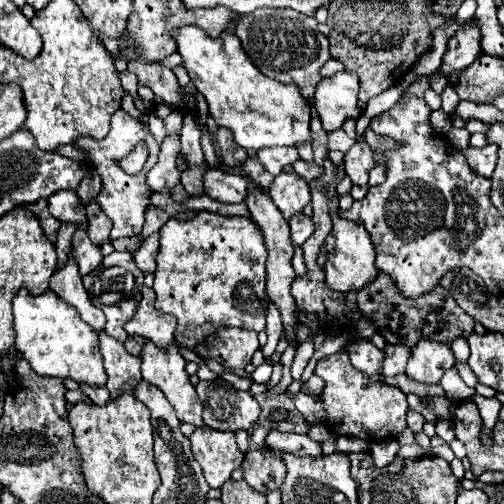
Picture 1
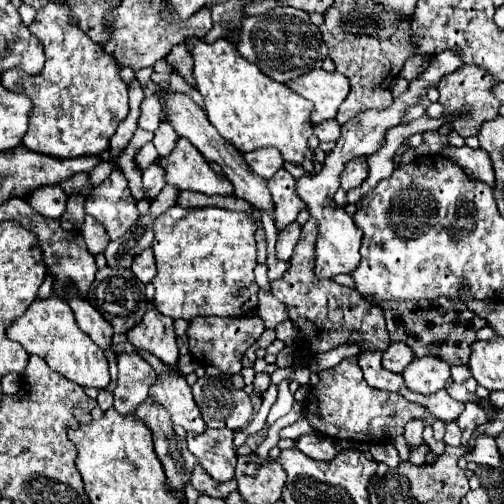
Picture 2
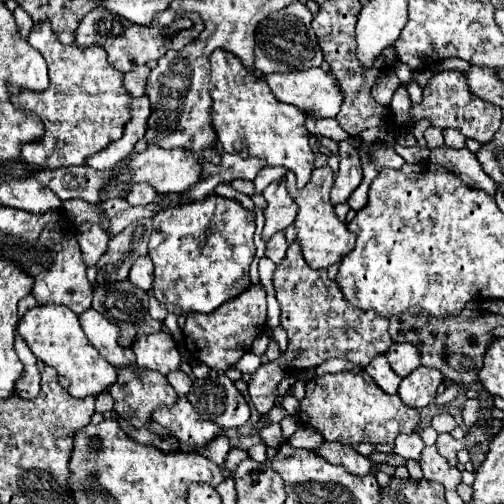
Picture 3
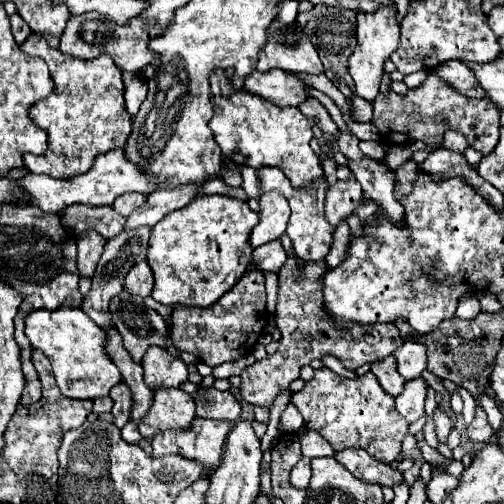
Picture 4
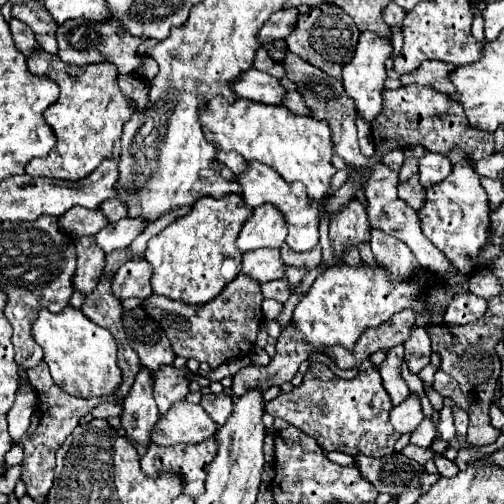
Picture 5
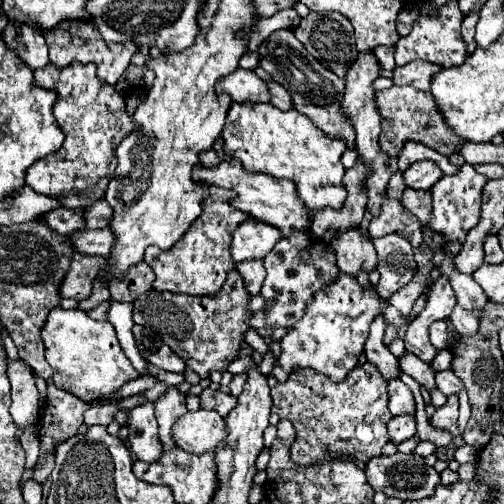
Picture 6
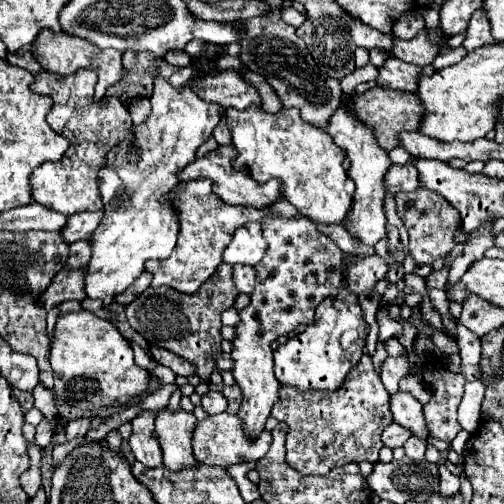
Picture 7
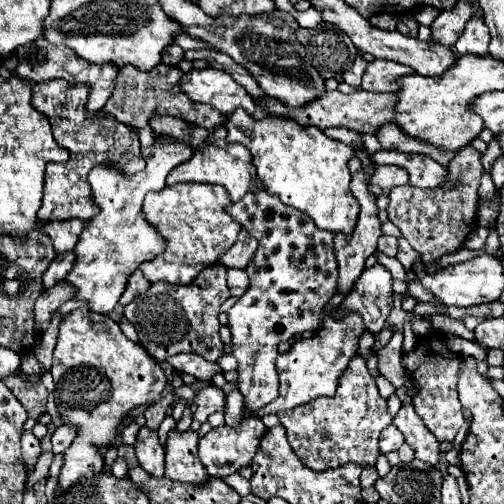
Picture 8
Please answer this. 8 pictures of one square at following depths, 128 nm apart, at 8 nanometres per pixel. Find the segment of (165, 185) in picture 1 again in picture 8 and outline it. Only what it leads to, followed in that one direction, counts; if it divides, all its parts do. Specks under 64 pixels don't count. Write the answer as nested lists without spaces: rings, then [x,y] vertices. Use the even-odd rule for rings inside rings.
[[[64,220],[64,222],[52,222],[42,226],[42,230],[52,238],[54,250],[58,254],[68,252],[76,246],[76,240],[80,238],[80,232],[86,228],[88,222],[84,220]]]

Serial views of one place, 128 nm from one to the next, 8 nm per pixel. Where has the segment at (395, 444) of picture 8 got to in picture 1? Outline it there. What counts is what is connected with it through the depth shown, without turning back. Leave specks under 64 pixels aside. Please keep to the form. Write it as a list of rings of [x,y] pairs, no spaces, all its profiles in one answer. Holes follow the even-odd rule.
[[[418,340],[412,348],[412,356],[406,366],[406,374],[424,384],[438,384],[444,368],[452,368],[456,362],[450,346],[434,340]]]

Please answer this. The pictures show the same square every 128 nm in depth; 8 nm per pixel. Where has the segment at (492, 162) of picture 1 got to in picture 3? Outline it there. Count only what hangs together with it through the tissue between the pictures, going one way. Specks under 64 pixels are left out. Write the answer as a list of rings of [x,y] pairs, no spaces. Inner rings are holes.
[[[448,146],[434,148],[430,152],[430,162],[440,164],[446,170],[454,172],[470,188],[480,188],[490,196],[494,196],[494,192],[496,192],[494,180],[480,168],[476,154],[472,154],[468,148],[460,148],[460,150],[454,150],[454,148],[448,148]]]

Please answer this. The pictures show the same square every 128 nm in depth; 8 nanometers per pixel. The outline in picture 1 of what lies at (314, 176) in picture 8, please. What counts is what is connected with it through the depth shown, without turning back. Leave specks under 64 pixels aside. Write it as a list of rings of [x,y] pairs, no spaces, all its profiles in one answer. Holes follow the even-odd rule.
[[[184,26],[172,32],[176,40],[176,52],[182,56],[184,68],[198,92],[206,98],[212,118],[218,126],[232,130],[234,140],[250,150],[272,148],[272,146],[296,146],[310,142],[310,118],[312,110],[300,96],[296,86],[268,80],[258,68],[244,56],[240,40],[234,34],[220,34],[218,38],[206,36],[196,26]]]

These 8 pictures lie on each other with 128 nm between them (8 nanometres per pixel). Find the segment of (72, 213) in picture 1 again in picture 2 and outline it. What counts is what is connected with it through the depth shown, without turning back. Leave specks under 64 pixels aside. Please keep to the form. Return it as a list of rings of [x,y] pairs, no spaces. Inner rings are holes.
[[[44,186],[28,196],[28,204],[32,204],[32,208],[36,208],[42,216],[56,220],[64,214],[66,200],[68,196],[60,186]]]

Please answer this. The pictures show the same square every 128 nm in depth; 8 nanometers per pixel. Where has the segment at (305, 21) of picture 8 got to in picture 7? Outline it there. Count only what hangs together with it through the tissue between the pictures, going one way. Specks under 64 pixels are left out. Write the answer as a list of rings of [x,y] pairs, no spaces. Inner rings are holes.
[[[286,6],[286,8],[282,10],[282,20],[284,20],[286,24],[292,24],[294,28],[298,28],[298,26],[306,20],[306,16],[300,14],[298,10],[294,10],[292,6]]]

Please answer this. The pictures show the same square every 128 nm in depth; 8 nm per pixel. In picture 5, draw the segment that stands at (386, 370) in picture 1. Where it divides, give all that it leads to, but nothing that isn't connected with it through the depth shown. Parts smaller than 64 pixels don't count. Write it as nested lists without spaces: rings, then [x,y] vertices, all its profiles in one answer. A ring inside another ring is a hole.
[[[412,328],[408,344],[404,344],[404,362],[408,364],[410,374],[418,374],[430,364],[430,338],[426,328]]]

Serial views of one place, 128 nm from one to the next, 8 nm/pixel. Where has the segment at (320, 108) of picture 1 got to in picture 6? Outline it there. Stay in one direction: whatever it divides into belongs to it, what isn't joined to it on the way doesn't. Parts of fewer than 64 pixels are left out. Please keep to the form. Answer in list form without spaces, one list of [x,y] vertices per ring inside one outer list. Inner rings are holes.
[[[238,68],[216,82],[216,92],[226,92],[234,102],[270,102],[268,84],[252,70]]]

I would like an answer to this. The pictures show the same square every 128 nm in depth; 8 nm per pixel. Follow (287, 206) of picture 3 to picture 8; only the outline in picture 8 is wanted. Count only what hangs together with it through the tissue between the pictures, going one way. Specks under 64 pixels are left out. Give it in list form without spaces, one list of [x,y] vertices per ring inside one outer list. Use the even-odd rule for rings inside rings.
[[[244,228],[238,234],[238,240],[232,248],[228,248],[224,252],[224,256],[220,258],[220,264],[224,264],[226,268],[246,268],[250,264],[250,260],[254,258],[254,252],[258,248],[258,242],[254,236],[250,236]]]

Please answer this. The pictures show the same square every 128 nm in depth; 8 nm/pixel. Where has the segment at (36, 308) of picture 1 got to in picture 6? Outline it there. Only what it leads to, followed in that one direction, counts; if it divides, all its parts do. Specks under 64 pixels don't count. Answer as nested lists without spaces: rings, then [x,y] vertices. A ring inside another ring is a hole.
[[[60,306],[52,310],[42,328],[42,342],[46,360],[54,368],[54,384],[82,400],[94,402],[100,396],[116,392],[128,380],[138,378],[138,372],[116,340],[114,326],[110,322],[96,322],[82,310],[64,310]]]

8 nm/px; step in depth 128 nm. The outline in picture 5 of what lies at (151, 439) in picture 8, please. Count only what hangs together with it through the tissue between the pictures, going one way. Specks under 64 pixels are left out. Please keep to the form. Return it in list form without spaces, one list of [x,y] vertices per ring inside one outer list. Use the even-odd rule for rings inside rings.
[[[142,368],[136,374],[134,386],[130,388],[122,408],[124,412],[120,420],[122,420],[122,428],[126,430],[126,436],[140,444],[148,444],[150,430],[158,420],[158,408],[152,398],[152,378],[146,368]]]

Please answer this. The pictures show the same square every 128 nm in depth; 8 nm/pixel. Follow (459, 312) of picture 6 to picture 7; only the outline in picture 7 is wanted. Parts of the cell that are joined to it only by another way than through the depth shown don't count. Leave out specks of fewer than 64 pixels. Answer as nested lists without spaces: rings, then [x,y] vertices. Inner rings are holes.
[[[458,322],[458,348],[460,348],[460,358],[462,358],[462,374],[466,382],[476,380],[480,376],[478,364],[480,364],[480,338],[472,336],[464,324]]]

